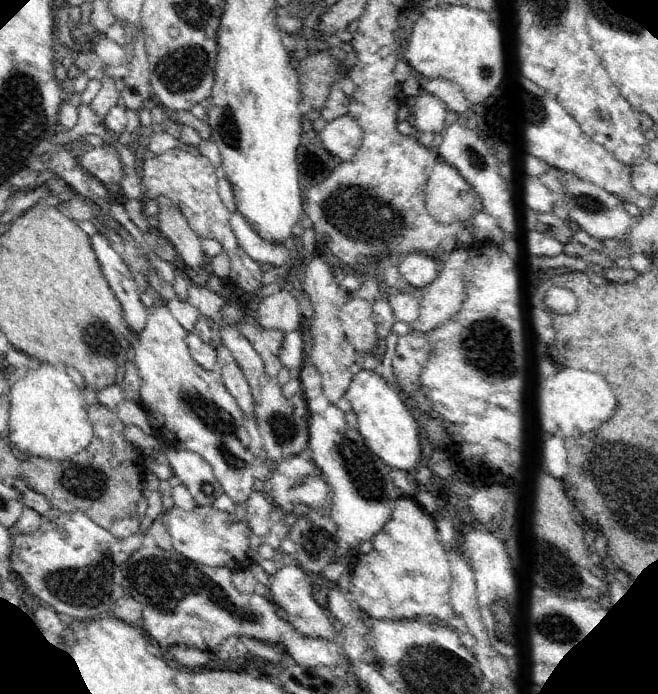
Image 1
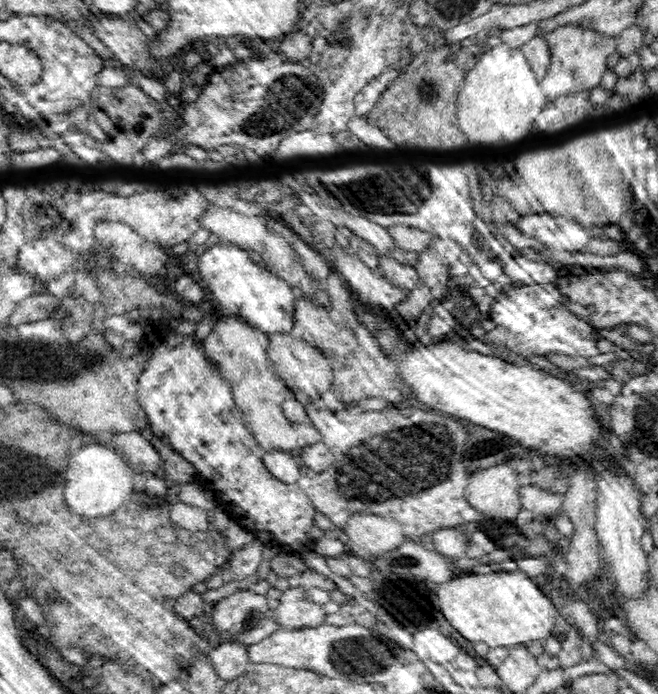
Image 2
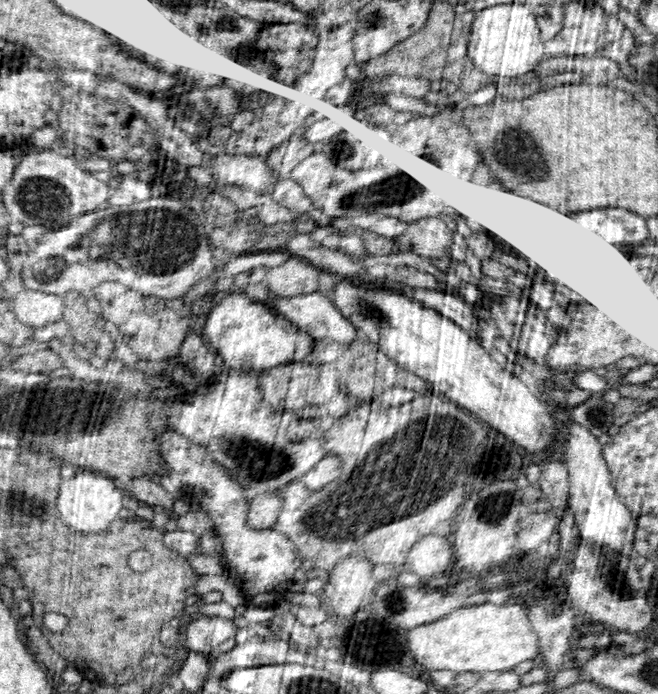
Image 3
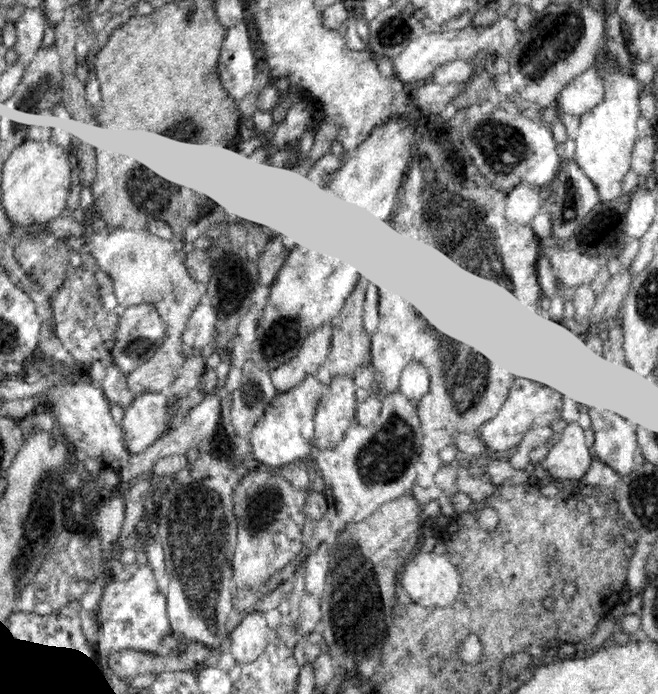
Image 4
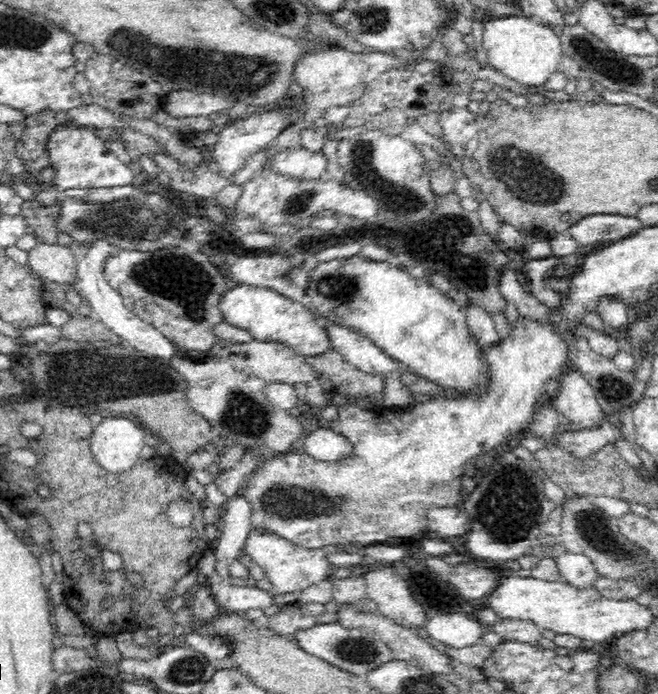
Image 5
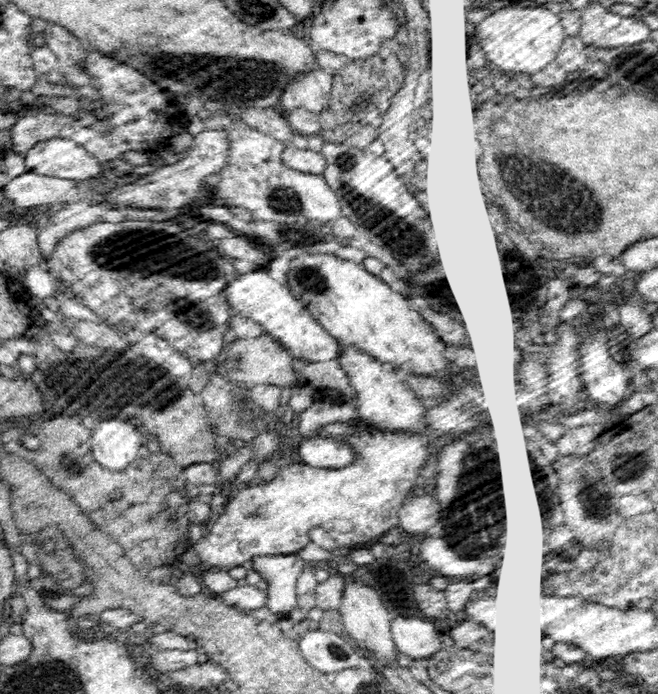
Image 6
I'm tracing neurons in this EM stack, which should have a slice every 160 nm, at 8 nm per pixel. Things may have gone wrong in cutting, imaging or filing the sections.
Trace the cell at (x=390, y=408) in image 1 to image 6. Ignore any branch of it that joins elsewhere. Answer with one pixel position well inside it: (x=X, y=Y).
(x=254, y=294)

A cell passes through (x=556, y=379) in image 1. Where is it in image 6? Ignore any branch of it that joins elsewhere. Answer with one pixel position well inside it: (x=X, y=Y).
(x=116, y=444)

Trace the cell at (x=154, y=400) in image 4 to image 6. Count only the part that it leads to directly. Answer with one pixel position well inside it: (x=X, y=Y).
(x=309, y=161)

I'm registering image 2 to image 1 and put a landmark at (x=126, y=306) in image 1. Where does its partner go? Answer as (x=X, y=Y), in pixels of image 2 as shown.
(x=500, y=210)

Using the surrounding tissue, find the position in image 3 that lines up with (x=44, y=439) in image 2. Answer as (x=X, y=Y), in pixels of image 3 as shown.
(x=33, y=477)

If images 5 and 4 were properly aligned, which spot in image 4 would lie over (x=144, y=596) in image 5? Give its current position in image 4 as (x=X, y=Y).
(x=566, y=548)

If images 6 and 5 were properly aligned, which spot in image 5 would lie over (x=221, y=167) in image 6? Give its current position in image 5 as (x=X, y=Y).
(x=238, y=177)

